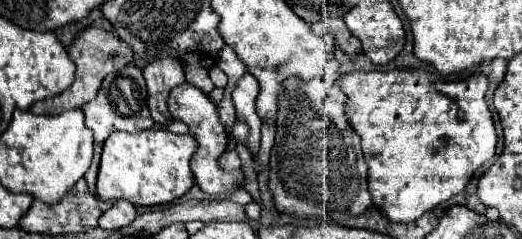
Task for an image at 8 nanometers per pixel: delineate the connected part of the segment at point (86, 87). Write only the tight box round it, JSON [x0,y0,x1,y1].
[30,26,134,114]

